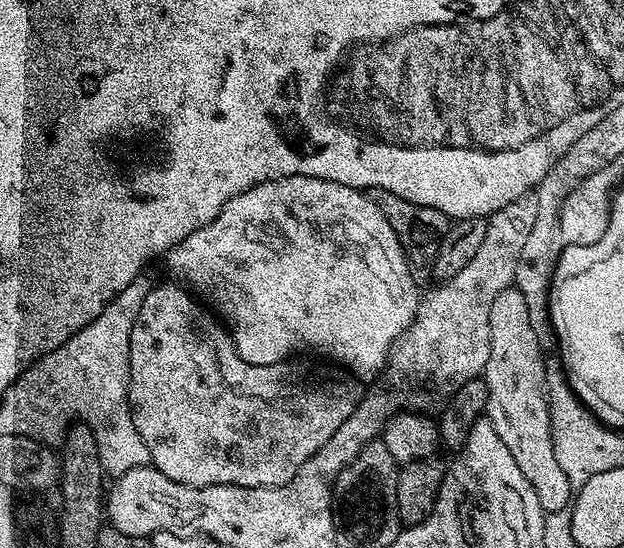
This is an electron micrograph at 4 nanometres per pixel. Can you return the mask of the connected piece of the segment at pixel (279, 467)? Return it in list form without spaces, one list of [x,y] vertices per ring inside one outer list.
[[[166,280],[160,284],[152,285],[149,296],[141,303],[141,312],[133,324],[133,336],[129,336],[129,388],[127,399],[131,405],[133,424],[145,440],[145,448],[149,448],[150,465],[160,470],[169,480],[177,480],[186,486],[247,486],[249,488],[273,488],[284,486],[318,450],[353,416],[353,408],[361,404],[365,393],[365,386],[350,370],[340,368],[335,364],[323,364],[315,370],[315,374],[307,366],[294,366],[294,361],[288,360],[277,364],[245,364],[237,352],[235,342],[231,339],[231,331],[223,325],[222,321],[192,291],[186,286],[174,281]]]

